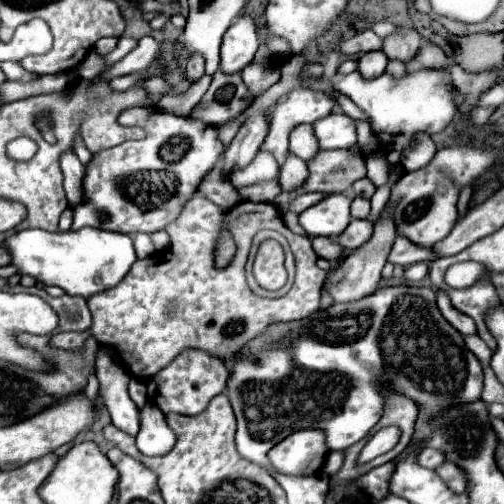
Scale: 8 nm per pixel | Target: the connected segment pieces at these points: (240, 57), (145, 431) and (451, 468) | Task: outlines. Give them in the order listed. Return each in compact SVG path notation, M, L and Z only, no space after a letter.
M238 16L238 20L226 30L220 48L220 70L224 74L236 74L254 60L258 50L256 24L250 16Z
M150 402L140 410L140 432L136 446L146 456L162 456L174 446L174 432L168 428L166 418Z
M446 462L442 466L436 468L436 472L442 476L442 480L454 490L454 492L466 492L468 488L468 480L466 480L466 472L458 466L458 464L452 464L452 462Z

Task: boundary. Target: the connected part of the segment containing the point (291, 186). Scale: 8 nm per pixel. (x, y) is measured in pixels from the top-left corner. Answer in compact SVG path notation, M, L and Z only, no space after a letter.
M290 154L286 158L286 164L280 170L280 176L278 176L278 182L280 182L282 192L292 192L292 190L300 188L306 182L306 176L308 176L306 162L304 160L298 160L298 156Z

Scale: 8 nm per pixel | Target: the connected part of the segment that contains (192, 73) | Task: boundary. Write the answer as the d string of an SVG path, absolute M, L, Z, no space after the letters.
M190 54L188 66L186 66L186 76L190 82L198 80L204 74L204 56L202 54Z

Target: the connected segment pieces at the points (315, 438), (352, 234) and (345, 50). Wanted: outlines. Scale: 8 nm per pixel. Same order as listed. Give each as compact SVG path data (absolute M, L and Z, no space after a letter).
M298 430L278 442L268 458L276 472L292 476L316 476L328 456L326 434L322 430Z
M352 220L348 224L348 228L336 238L336 242L344 248L350 248L350 250L356 250L360 248L366 240L370 240L374 232L374 226L368 222L368 220Z
M366 30L362 34L356 34L354 38L342 40L338 44L338 50L342 54L364 54L364 52L372 52L372 50L382 50L382 38L376 36L372 30Z

